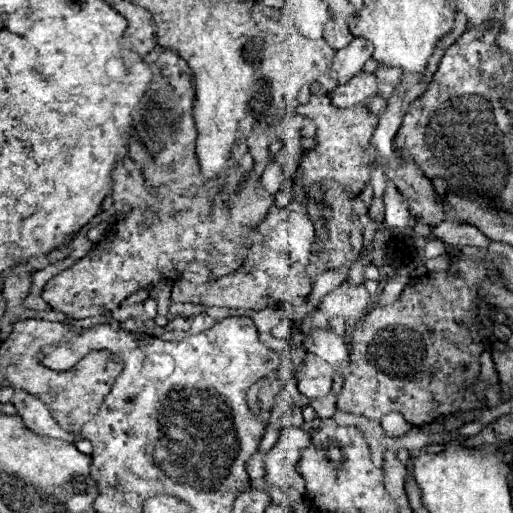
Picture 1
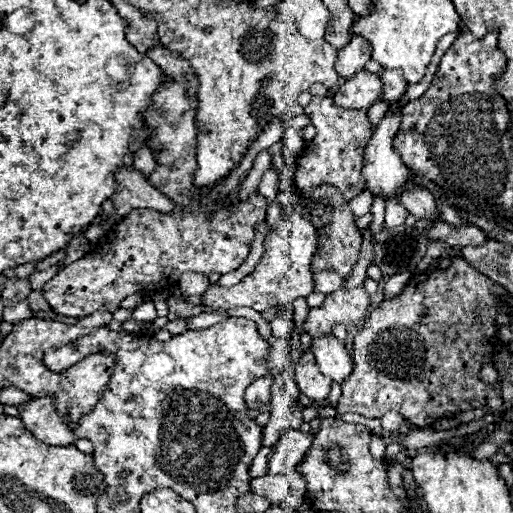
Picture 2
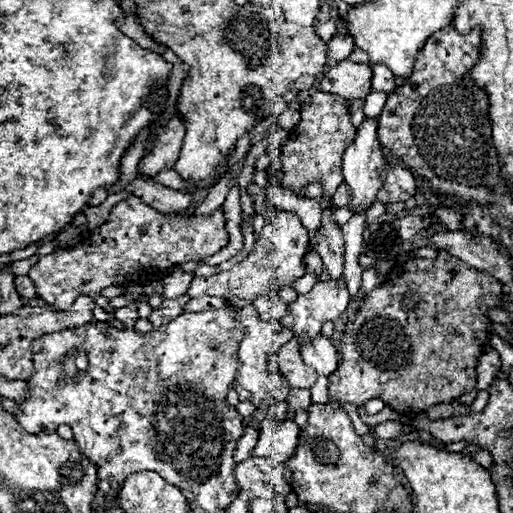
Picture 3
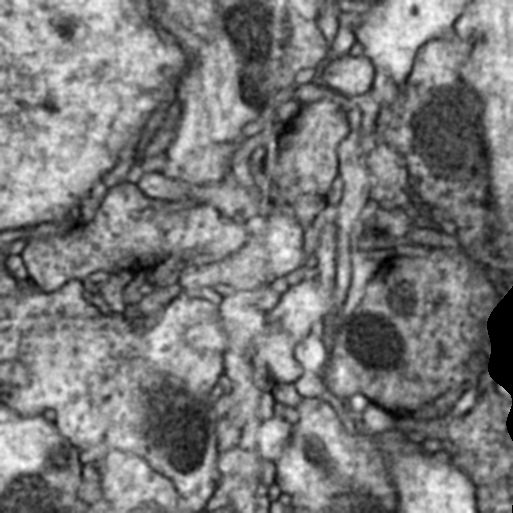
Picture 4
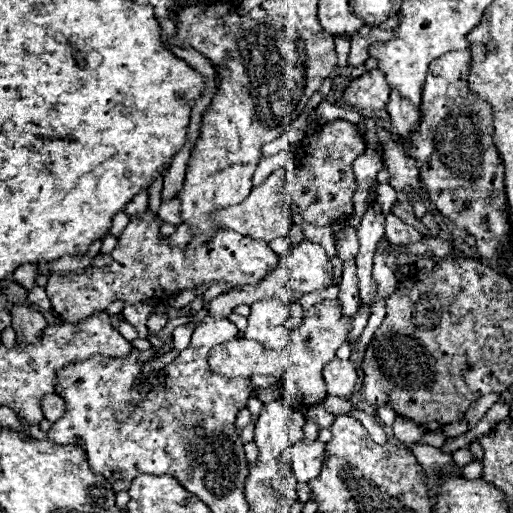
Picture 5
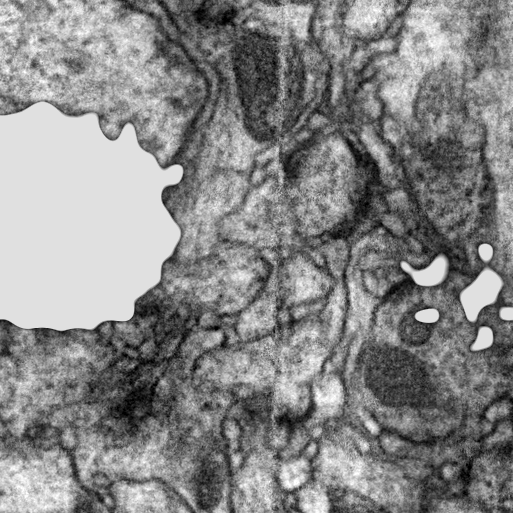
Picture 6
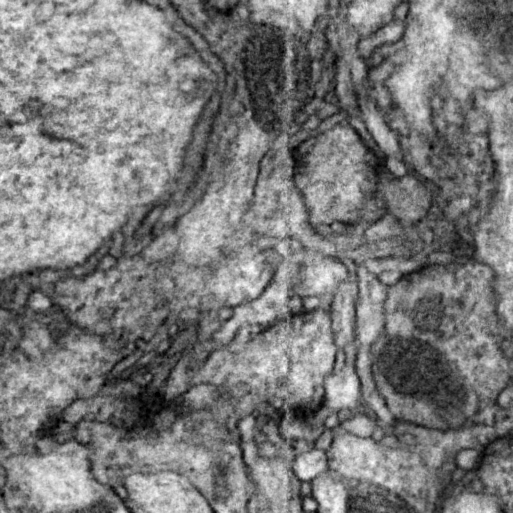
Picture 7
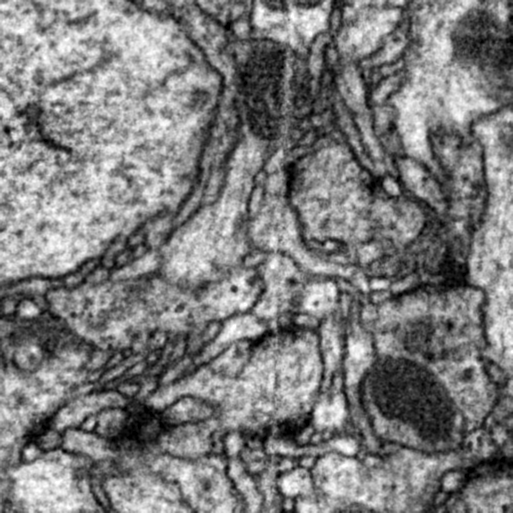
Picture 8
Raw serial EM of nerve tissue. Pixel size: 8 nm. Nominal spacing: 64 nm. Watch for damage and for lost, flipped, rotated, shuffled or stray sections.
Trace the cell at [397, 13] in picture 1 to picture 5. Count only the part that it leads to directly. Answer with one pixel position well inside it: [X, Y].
[435, 22]

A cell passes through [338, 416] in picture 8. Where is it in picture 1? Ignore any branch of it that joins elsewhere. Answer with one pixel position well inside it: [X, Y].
[325, 342]

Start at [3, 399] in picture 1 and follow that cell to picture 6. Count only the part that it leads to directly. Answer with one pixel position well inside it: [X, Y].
[58, 418]

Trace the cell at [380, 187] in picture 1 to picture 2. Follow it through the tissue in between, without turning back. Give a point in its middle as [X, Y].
[379, 207]

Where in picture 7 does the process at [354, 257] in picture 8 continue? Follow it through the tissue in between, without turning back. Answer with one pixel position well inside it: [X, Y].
[385, 228]

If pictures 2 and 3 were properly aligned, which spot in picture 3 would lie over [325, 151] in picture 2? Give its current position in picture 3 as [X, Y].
[311, 139]

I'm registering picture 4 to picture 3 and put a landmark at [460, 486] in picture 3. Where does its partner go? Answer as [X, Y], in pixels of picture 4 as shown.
[442, 485]

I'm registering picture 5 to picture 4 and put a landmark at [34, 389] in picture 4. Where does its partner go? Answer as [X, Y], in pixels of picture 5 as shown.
[64, 420]

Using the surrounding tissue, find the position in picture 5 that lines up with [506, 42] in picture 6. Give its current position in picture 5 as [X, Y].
[512, 27]

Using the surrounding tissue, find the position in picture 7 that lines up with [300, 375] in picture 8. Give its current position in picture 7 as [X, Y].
[312, 358]

